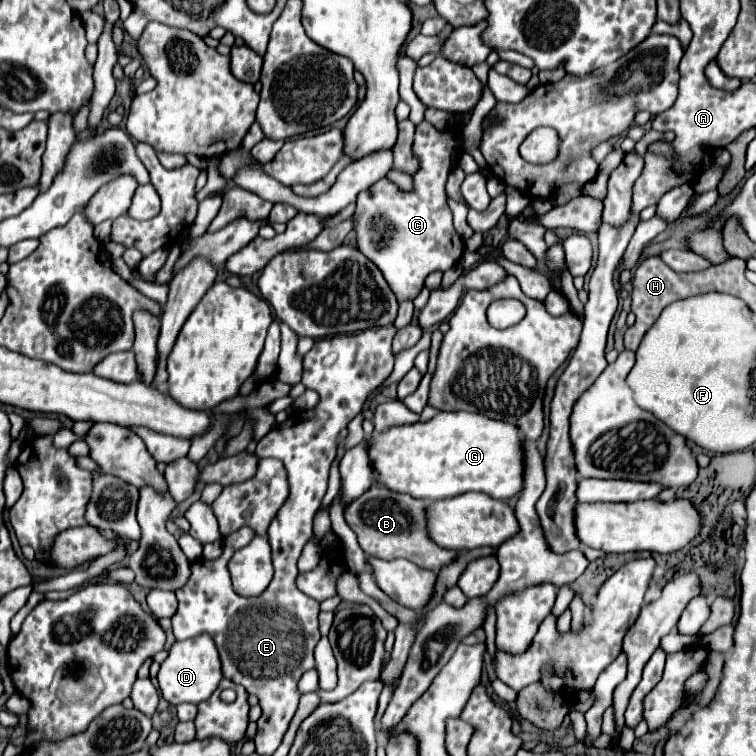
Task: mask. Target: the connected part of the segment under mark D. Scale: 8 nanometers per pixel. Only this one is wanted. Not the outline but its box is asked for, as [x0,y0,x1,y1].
[158,635,222,705]

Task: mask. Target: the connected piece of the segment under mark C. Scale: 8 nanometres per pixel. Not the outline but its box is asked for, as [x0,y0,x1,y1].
[354,121,464,303]

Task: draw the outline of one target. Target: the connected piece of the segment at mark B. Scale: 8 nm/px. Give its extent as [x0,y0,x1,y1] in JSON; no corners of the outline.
[344,487,460,571]

